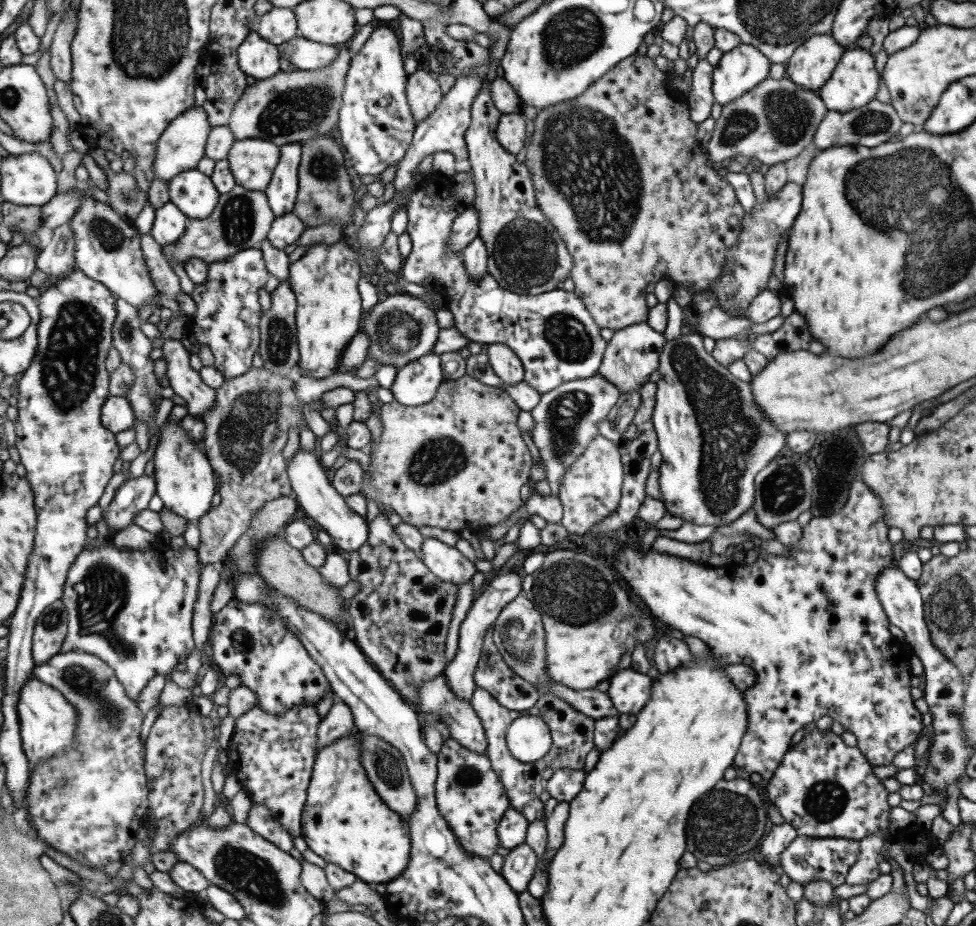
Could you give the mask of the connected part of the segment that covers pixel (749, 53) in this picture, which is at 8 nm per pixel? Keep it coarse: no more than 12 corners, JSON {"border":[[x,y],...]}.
{"border":[[749,44],[712,66],[719,106],[739,98],[769,74],[770,62]]}

